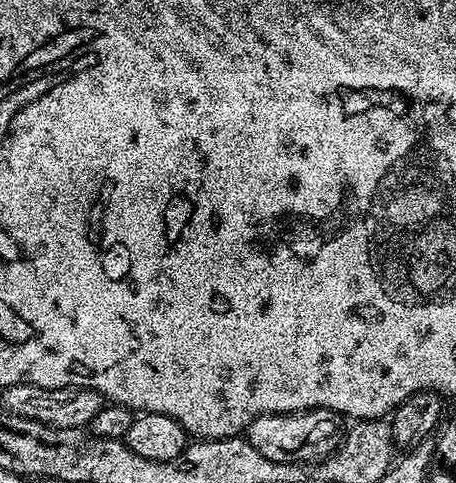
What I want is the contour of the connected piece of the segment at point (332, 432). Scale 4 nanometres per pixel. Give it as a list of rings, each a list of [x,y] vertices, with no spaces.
[[[307,409],[304,413],[264,413],[249,424],[247,440],[251,447],[255,447],[255,451],[267,455],[267,459],[275,459],[275,463],[316,463],[328,457],[339,444],[336,421],[339,421],[338,414],[329,409]]]

